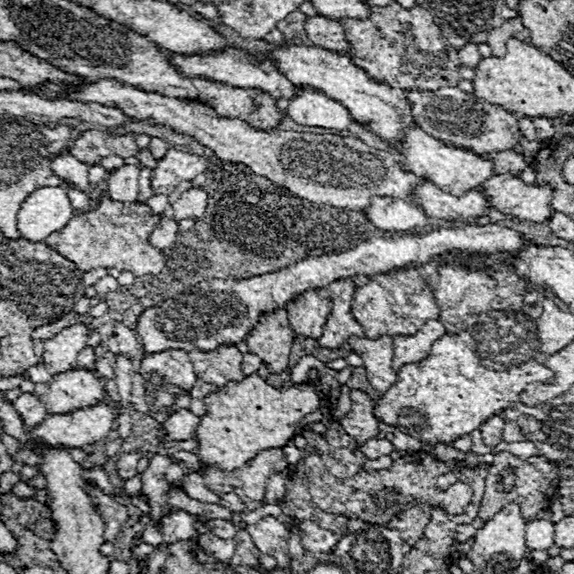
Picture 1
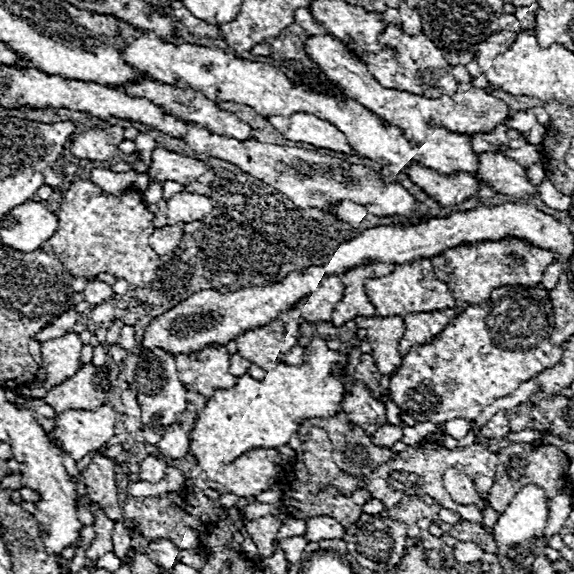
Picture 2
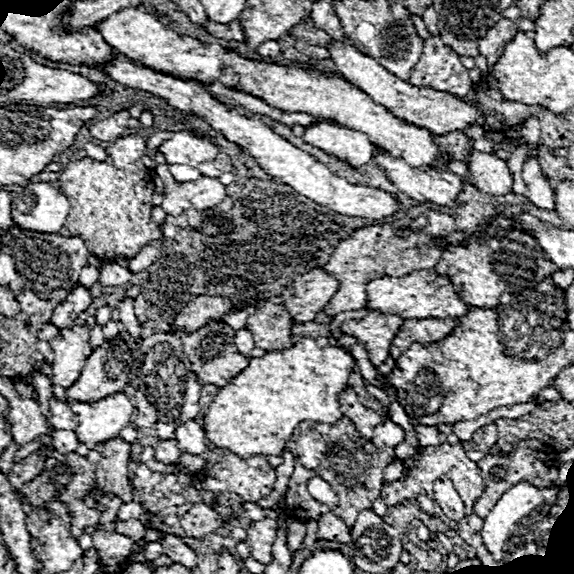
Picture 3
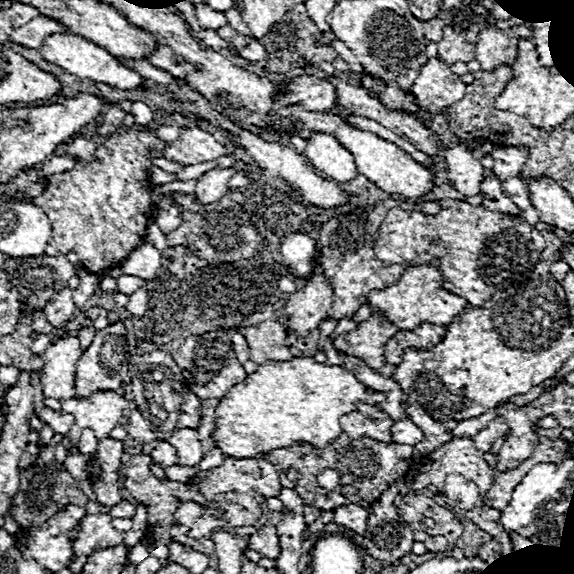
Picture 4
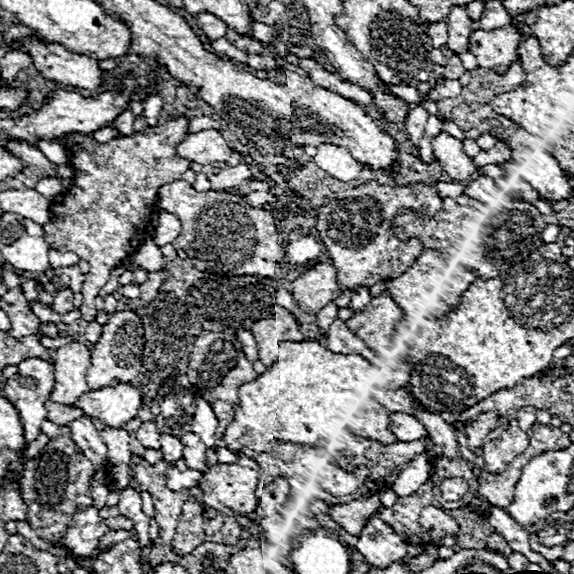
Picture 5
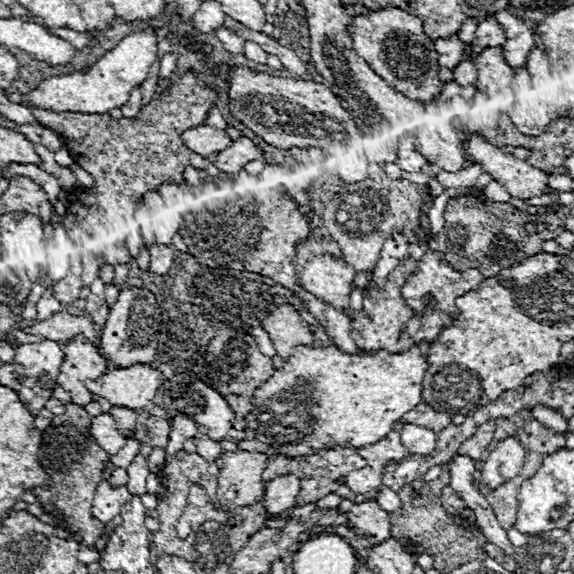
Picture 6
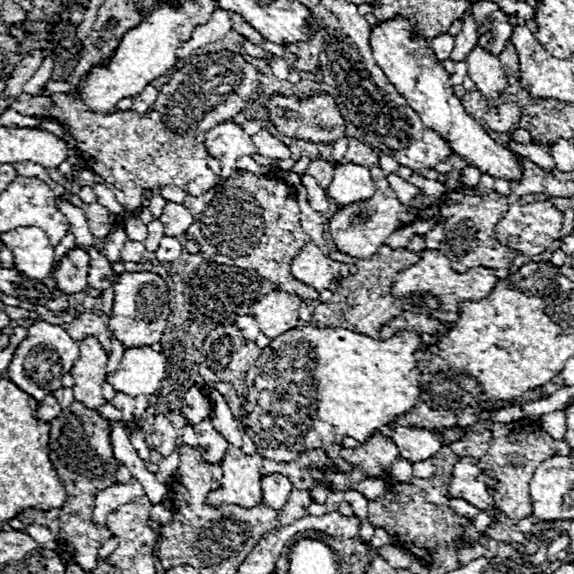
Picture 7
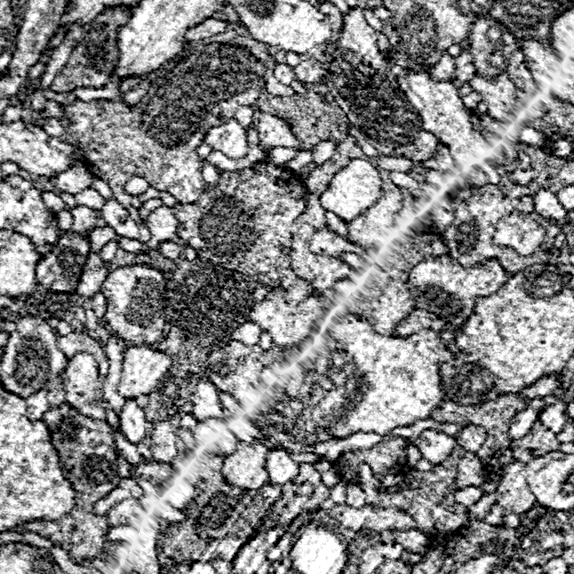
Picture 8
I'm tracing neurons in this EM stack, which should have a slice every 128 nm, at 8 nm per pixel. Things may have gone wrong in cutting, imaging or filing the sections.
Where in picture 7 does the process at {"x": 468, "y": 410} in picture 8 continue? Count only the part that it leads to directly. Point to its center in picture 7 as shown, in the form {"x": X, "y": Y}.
{"x": 424, "y": 417}

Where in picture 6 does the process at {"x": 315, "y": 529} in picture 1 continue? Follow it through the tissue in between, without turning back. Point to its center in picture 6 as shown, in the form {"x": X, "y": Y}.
{"x": 369, "y": 519}

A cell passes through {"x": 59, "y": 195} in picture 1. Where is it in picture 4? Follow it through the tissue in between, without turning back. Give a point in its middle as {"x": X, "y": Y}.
{"x": 20, "y": 230}

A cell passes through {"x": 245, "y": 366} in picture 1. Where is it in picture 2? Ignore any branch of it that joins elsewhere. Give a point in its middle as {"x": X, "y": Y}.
{"x": 240, "y": 365}

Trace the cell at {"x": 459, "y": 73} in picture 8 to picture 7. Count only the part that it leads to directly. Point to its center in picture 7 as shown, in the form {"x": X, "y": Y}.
{"x": 463, "y": 43}

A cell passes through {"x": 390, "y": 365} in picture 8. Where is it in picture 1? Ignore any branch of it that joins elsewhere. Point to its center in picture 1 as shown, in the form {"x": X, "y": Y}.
{"x": 248, "y": 416}

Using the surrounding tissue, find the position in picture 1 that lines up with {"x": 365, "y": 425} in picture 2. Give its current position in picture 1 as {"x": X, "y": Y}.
{"x": 361, "y": 438}

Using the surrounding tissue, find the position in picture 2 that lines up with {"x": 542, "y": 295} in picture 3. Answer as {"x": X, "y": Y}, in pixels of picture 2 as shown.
{"x": 535, "y": 282}

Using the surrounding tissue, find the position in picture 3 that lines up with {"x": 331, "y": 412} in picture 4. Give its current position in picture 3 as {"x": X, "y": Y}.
{"x": 335, "y": 396}

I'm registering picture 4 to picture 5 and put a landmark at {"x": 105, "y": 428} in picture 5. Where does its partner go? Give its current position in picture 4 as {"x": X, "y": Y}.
{"x": 99, "y": 428}

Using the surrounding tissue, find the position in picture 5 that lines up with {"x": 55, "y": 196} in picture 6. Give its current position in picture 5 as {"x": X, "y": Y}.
{"x": 52, "y": 211}

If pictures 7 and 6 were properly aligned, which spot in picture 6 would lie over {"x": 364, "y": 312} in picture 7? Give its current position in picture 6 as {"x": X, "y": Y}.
{"x": 382, "y": 318}

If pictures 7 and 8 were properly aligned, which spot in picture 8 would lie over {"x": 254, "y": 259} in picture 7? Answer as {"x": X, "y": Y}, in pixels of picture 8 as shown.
{"x": 252, "y": 263}

